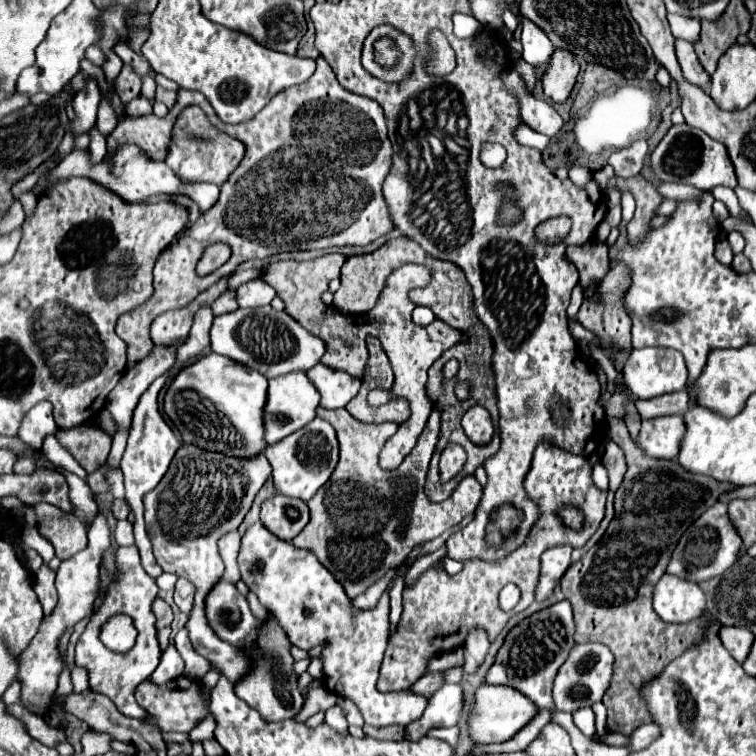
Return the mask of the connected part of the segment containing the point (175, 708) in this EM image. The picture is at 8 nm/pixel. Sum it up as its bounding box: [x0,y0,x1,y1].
[136,678,210,732]

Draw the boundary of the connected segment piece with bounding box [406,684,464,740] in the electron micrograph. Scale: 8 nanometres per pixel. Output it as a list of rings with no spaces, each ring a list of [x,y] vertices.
[[[445,684],[428,700],[420,720],[412,722],[408,730],[410,740],[420,740],[430,728],[456,726],[464,710],[463,690],[459,684]]]

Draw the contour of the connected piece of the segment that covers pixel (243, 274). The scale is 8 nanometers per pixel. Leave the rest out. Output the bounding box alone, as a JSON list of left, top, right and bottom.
[228,268,260,288]

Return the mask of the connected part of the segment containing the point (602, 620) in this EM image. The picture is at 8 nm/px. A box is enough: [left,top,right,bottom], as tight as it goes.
[560,418,738,734]

